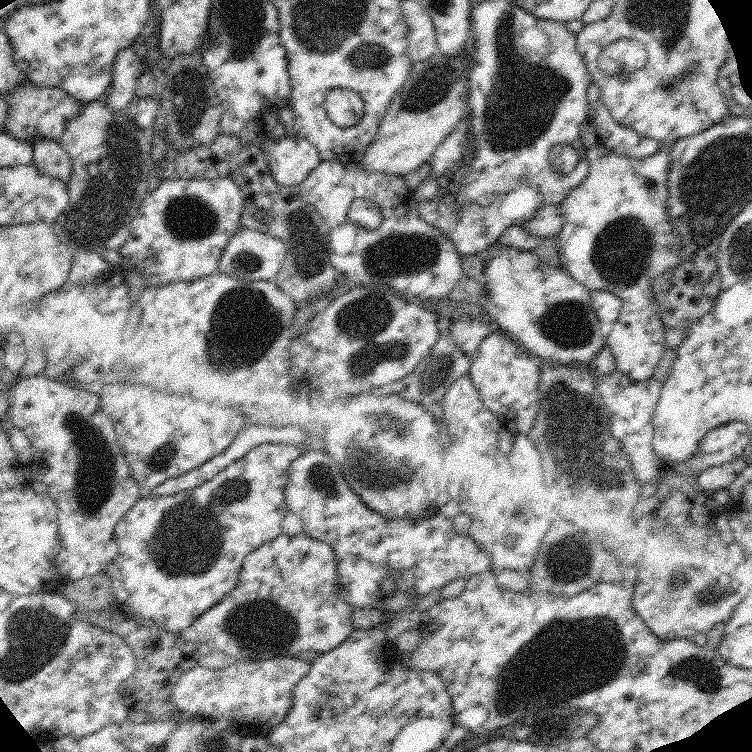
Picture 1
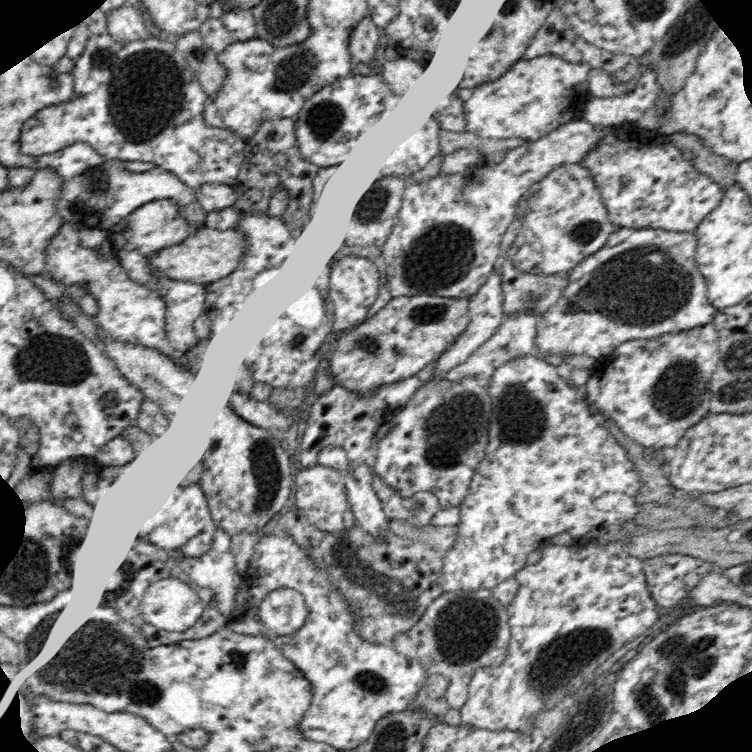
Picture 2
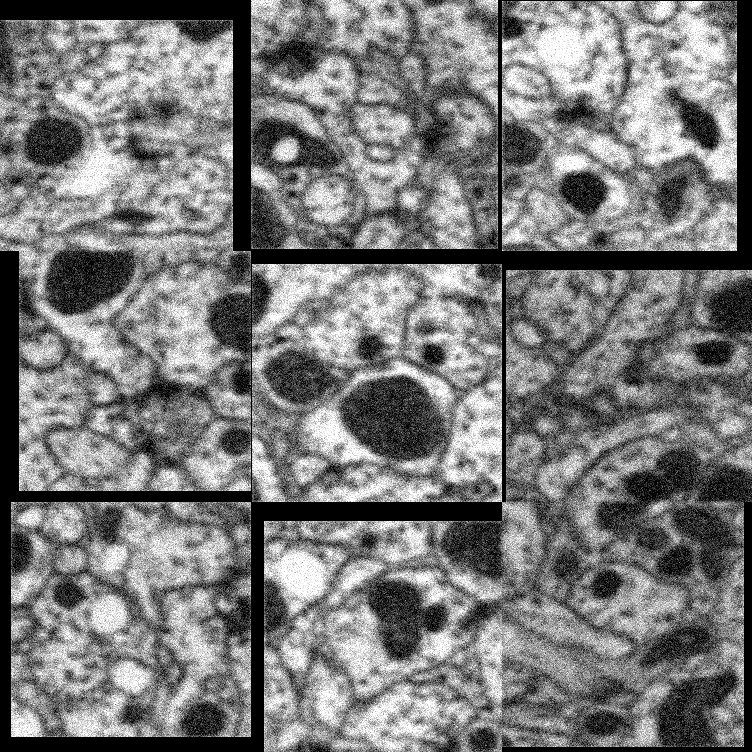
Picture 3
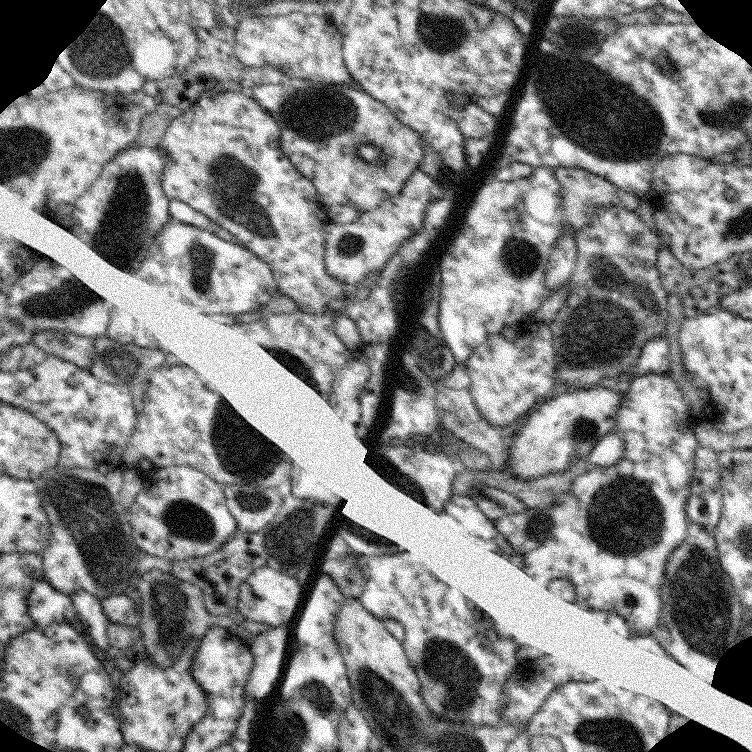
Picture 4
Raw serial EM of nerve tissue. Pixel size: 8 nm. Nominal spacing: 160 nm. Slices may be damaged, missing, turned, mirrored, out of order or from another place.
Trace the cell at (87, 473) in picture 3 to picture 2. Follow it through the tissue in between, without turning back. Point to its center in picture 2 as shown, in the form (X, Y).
(207, 256)

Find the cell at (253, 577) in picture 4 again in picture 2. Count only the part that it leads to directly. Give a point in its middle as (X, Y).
(212, 198)

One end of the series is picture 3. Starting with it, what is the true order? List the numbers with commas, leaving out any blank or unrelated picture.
3, 2, 1, 4

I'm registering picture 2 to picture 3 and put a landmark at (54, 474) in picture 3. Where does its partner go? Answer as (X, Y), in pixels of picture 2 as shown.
(211, 287)

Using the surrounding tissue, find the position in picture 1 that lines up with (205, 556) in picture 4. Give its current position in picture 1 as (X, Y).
(222, 191)

